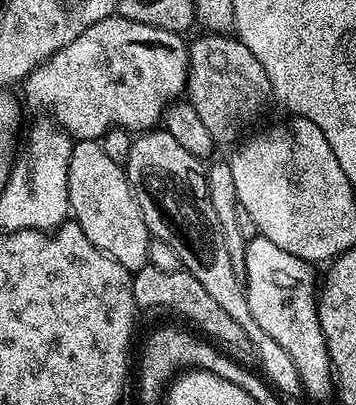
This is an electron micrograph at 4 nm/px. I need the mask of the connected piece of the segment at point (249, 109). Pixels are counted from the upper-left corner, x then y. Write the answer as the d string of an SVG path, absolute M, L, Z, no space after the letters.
M227 34L199 35L188 46L187 101L198 112L202 124L217 143L232 142L243 126L248 126L260 114L260 102L272 98L272 85L254 52L240 42L239 37Z

